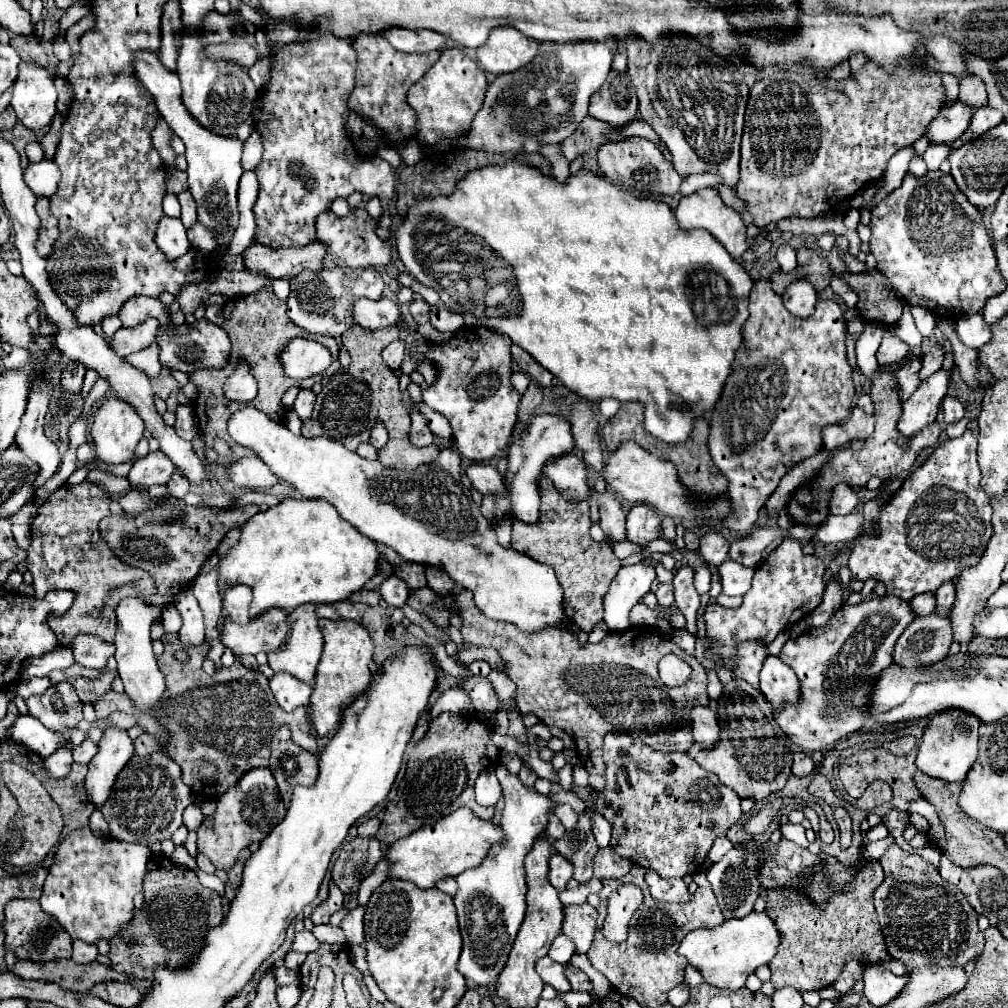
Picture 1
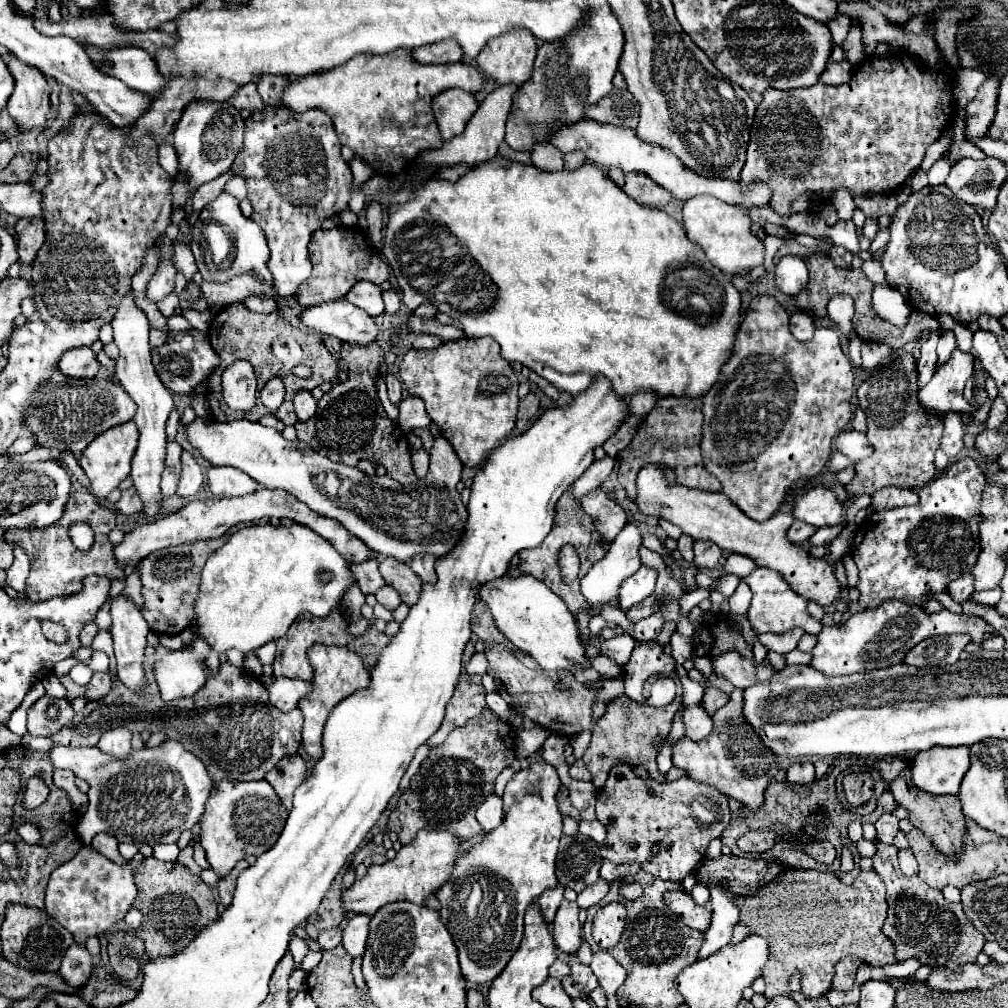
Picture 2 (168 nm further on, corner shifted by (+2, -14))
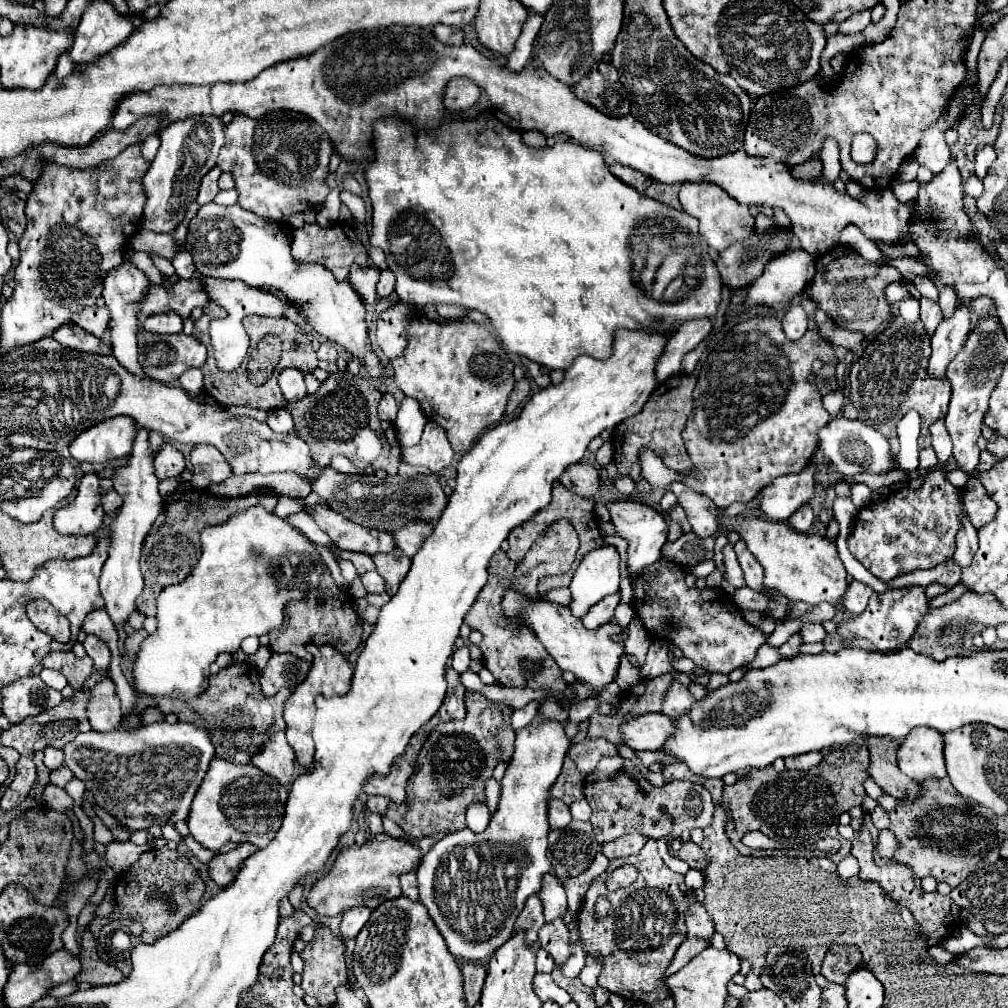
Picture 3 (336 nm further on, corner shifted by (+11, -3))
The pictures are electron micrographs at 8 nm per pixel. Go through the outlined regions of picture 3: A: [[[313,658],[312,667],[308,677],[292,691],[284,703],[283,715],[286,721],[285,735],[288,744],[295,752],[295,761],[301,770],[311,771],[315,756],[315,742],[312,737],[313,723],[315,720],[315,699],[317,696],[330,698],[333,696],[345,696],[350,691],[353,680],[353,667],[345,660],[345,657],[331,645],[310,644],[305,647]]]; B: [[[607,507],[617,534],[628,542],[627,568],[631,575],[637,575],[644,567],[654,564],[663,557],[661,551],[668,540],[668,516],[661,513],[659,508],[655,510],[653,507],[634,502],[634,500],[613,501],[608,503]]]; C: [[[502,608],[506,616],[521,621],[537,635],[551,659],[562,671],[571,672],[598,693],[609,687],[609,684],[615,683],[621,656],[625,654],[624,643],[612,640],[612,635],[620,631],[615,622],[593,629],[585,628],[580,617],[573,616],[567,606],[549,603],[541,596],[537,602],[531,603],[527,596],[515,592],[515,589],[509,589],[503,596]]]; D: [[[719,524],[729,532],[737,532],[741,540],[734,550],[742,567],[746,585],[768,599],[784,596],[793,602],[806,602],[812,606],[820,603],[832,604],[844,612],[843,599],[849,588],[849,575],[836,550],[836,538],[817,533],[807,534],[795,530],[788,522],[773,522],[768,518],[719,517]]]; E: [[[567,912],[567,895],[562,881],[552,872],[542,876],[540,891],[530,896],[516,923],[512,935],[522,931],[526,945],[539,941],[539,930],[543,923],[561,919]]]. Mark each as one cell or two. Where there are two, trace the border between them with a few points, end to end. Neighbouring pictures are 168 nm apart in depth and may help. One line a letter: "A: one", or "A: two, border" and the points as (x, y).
A: one
B: one
C: one
D: two, border (741, 539), (763, 570), (762, 585), (775, 594)
E: two, border (537, 894), (541, 902), (542, 917), (545, 922)

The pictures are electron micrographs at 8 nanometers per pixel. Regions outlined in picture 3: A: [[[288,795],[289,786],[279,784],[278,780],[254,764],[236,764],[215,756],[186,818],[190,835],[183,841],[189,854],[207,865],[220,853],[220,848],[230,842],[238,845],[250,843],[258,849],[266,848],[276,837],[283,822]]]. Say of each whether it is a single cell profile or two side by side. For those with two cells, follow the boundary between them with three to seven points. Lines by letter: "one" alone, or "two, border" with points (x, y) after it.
A: two, border (189, 835), (207, 849), (216, 853)

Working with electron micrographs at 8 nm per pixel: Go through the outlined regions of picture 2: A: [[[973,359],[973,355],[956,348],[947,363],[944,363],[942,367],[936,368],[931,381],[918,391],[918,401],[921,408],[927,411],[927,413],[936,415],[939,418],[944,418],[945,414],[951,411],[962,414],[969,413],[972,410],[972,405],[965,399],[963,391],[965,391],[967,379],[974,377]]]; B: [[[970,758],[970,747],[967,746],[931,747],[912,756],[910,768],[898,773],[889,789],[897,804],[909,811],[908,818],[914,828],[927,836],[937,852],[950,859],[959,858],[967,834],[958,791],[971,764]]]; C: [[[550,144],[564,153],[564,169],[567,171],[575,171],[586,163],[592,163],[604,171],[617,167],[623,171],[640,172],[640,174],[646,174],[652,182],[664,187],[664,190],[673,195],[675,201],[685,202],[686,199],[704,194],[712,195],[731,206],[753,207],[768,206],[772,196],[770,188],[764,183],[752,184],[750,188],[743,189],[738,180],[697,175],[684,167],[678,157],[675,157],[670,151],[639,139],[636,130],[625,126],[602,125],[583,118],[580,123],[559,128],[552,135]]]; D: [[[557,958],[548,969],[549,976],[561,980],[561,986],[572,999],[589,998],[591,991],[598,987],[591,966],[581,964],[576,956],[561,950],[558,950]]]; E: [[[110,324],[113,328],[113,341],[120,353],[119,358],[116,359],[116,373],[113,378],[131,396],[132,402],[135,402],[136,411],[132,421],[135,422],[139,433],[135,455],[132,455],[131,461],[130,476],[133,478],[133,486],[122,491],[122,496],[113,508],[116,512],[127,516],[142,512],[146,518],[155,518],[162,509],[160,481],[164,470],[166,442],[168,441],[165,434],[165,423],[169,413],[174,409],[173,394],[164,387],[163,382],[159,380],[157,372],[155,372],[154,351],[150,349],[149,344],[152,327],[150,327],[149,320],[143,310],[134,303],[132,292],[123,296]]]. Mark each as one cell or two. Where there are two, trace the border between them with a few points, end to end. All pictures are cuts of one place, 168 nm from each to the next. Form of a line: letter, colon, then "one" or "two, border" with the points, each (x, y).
A: one
B: two, border (910, 768), (911, 781), (922, 790), (932, 794), (957, 794)
C: two, border (564, 154), (578, 149), (585, 156), (587, 162)
D: two, border (558, 959), (560, 958), (565, 961), (570, 968), (568, 973), (560, 979)
E: two, border (132, 486), (143, 502), (142, 512)

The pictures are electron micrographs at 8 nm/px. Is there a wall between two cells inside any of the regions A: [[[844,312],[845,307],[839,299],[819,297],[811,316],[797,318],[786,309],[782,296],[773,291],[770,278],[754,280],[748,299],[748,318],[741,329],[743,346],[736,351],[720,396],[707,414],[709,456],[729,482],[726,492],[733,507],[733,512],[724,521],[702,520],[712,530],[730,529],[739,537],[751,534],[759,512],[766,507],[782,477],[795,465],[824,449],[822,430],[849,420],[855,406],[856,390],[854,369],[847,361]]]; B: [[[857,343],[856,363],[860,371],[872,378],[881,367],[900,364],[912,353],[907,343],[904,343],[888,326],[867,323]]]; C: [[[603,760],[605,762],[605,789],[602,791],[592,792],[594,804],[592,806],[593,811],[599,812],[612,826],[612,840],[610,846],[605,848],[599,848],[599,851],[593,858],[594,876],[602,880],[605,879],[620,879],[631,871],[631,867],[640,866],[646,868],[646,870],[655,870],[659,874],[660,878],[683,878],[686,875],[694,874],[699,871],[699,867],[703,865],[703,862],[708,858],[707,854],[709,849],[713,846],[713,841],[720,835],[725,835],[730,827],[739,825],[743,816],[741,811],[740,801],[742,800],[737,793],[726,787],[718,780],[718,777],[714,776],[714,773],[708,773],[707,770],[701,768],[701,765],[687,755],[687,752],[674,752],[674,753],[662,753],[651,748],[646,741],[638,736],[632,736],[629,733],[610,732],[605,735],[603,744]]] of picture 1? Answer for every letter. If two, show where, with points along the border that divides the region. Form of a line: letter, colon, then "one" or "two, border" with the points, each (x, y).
A: one
B: two, border (888, 328), (884, 332), (875, 353), (876, 361), (880, 367)
C: two, border (610, 845), (614, 852), (624, 856), (634, 865)

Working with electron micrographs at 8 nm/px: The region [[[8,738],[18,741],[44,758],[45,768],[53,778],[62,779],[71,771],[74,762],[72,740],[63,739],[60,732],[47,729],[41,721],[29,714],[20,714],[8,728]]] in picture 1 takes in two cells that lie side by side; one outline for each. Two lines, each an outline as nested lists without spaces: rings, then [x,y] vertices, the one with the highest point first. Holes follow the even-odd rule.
[[[20,714],[8,728],[7,736],[32,749],[41,758],[53,756],[59,749],[71,750],[74,747],[72,740],[63,739],[60,732],[47,729],[41,721],[29,714]]]
[[[62,748],[53,753],[53,756],[44,758],[45,768],[53,778],[62,779],[69,774],[74,762],[71,752],[70,749]]]

